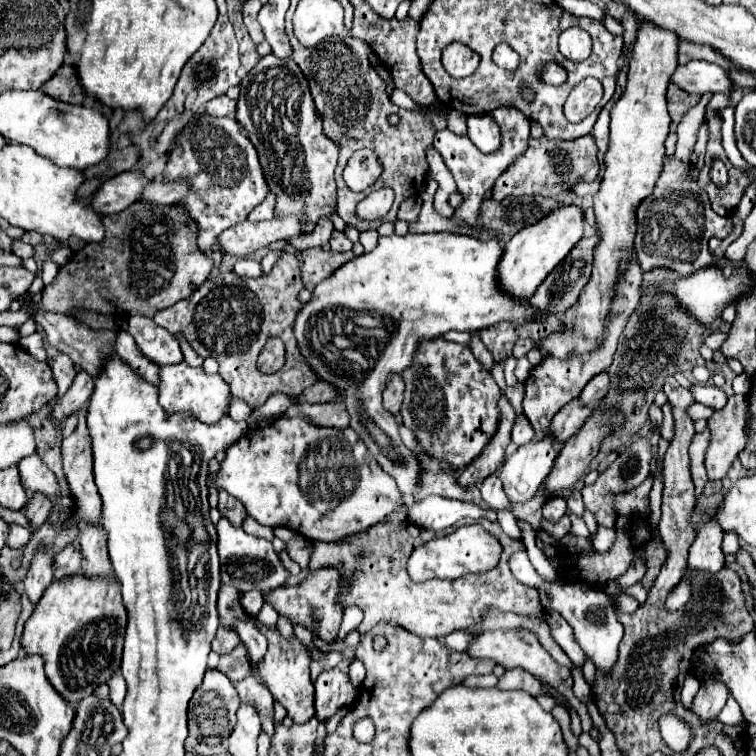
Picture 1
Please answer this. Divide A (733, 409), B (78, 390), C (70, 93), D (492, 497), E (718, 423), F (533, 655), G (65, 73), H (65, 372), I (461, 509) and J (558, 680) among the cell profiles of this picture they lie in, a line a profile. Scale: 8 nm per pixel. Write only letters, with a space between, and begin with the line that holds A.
A E
B
C G
D
F J
H
I

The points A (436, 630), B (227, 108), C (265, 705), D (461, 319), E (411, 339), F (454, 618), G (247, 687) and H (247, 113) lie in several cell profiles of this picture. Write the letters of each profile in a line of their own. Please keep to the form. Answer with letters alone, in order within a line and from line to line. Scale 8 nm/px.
A F
B
C G
D E
H

